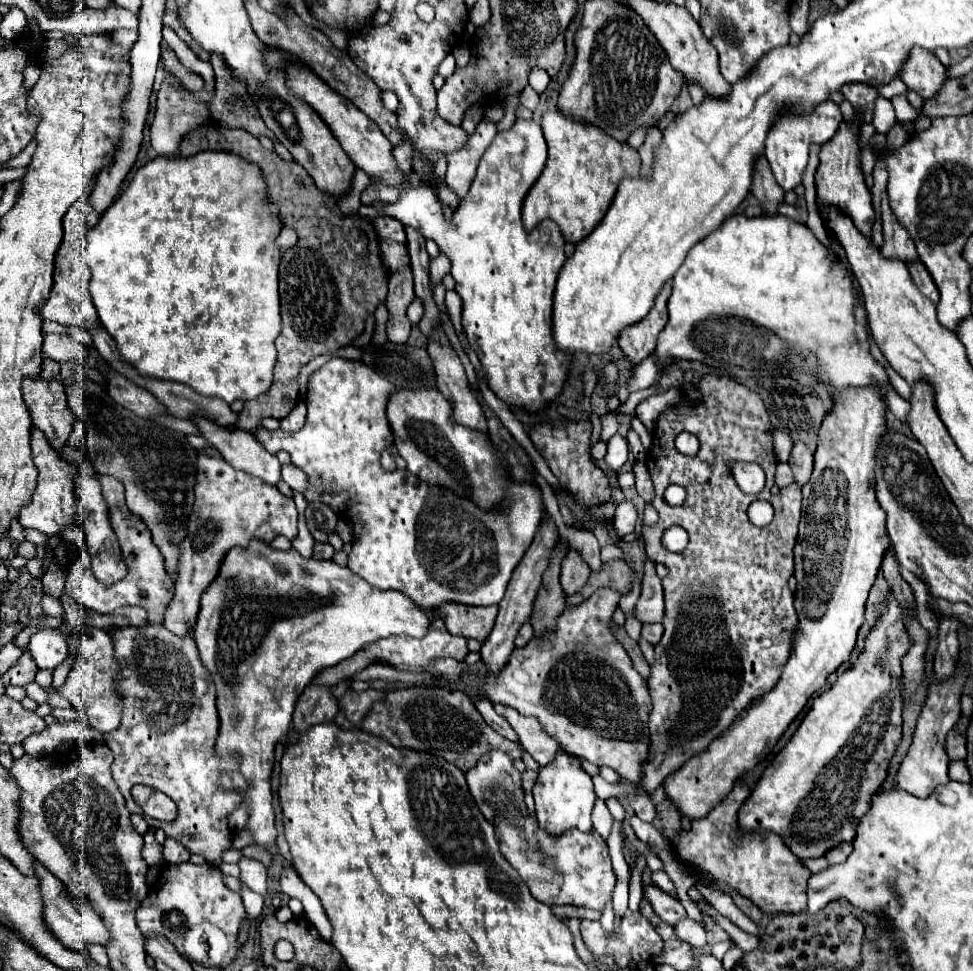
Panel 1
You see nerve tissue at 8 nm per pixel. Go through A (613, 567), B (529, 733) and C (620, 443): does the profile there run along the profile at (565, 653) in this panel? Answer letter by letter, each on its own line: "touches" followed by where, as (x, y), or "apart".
A: touches (593, 593)
B: touches (535, 718)
C: apart

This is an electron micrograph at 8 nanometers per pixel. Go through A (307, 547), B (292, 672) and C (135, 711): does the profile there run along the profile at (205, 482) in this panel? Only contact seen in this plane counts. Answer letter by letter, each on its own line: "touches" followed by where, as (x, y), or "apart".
A: touches (296, 527)
B: touches (217, 573)
C: touches (174, 632)

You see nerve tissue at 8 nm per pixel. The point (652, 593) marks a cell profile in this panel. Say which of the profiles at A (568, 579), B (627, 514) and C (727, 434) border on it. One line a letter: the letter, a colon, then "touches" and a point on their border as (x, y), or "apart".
A: apart
B: apart
C: touches (663, 598)

